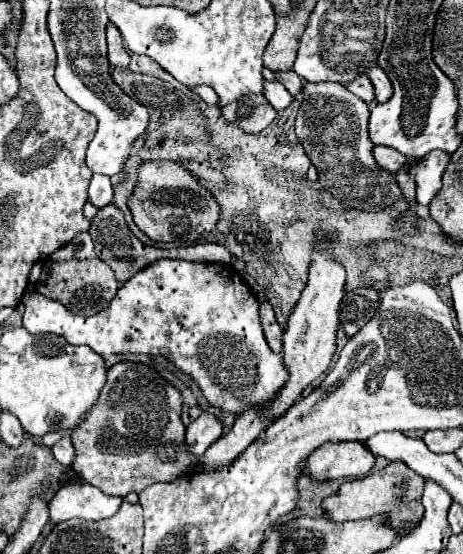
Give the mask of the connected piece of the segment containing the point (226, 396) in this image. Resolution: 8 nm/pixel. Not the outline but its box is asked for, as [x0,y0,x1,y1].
[22,260,288,416]

